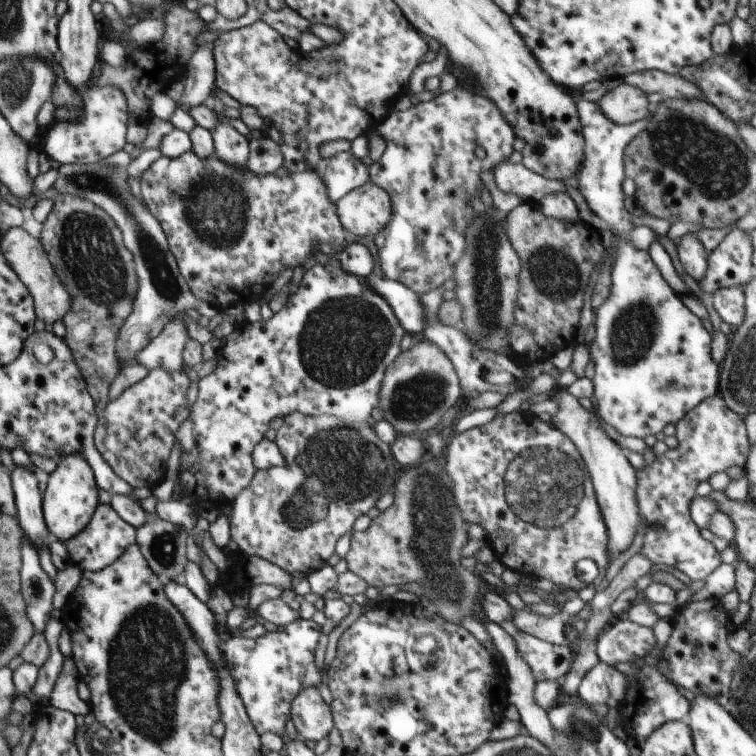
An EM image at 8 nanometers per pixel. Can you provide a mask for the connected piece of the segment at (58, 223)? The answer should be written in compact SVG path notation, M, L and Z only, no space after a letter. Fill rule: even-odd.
M58 195L52 200L53 210L43 224L44 228L39 242L55 274L60 278L61 284L72 300L71 310L63 320L66 326L66 336L62 340L68 344L76 358L76 364L84 376L95 406L103 410L110 402L110 384L118 376L121 368L115 343L121 327L126 323L126 318L132 313L133 301L137 292L133 257L123 244L123 237L118 226L104 210L80 196Z

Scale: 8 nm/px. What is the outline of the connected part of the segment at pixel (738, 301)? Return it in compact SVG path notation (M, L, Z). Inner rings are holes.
M721 287L713 294L712 304L722 321L728 325L739 327L745 316L743 291L737 287Z

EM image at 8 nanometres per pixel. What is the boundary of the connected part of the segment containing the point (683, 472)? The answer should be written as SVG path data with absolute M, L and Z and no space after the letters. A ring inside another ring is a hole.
M713 395L704 400L698 407L688 412L676 424L676 439L678 446L673 450L668 450L652 464L646 464L637 471L637 486L635 487L635 498L638 502L639 514L650 523L660 522L662 528L658 531L648 526L644 534L644 546L641 554L650 560L654 566L664 564L672 566L690 578L691 581L706 579L720 564L721 557L715 547L708 540L704 540L700 534L700 529L692 521L690 515L691 503L698 497L696 494L697 485L703 481L710 481L719 472L725 472L732 466L743 468L748 459L748 452L751 443L747 436L747 429L743 418L734 413L732 409L726 407L726 402L720 396Z

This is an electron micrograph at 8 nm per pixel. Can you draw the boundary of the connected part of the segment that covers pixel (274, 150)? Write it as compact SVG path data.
M269 137L250 140L247 170L259 176L278 174L283 166L283 155L279 145Z

